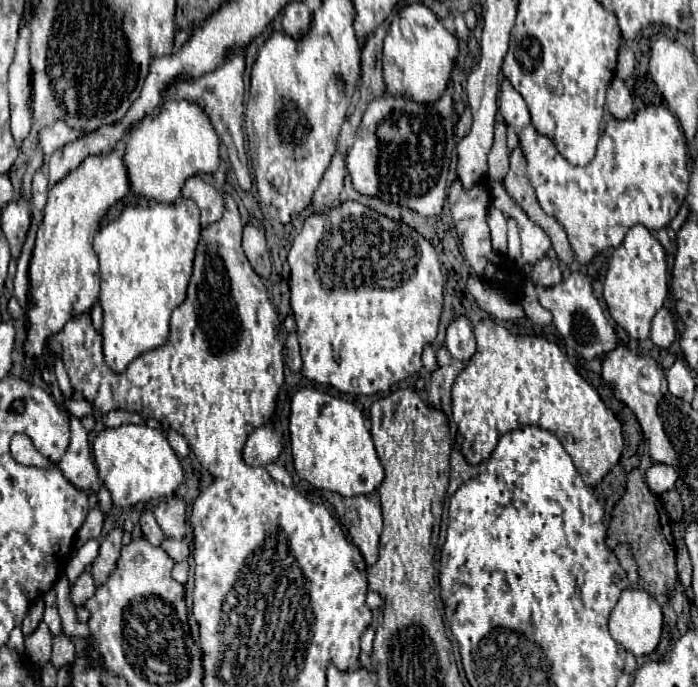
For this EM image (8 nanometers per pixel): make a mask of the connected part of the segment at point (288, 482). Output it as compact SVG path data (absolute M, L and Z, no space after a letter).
M269 464L269 466L267 466L267 472L271 474L273 480L277 480L277 482L281 482L281 484L285 484L285 486L293 486L293 480L291 480L291 476L289 476L289 472L287 472L285 468L281 468L281 466L277 466L277 464Z

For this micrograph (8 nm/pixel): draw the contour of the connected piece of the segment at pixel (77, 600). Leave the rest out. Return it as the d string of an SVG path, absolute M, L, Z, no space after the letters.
M83 572L83 574L77 578L77 582L73 584L73 588L71 588L71 604L73 604L75 608L79 608L79 606L83 606L93 594L95 594L95 582L93 582L93 578L91 578L89 572Z

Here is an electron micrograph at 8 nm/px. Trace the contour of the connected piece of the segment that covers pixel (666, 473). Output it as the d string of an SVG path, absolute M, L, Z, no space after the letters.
M653 464L647 470L645 480L650 490L661 496L663 492L667 492L675 486L677 472L671 466L665 466L665 464Z

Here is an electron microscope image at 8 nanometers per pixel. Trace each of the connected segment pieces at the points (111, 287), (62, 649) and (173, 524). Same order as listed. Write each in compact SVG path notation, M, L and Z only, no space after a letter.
M177 200L175 204L151 204L151 206L129 206L123 214L103 226L95 240L93 250L99 258L101 272L101 306L103 306L103 354L105 362L113 372L123 372L137 356L155 350L167 342L171 312L185 300L187 284L191 278L191 266L195 248L199 242L199 208L193 200Z
M59 632L53 636L53 656L51 656L51 664L59 670L65 668L73 662L75 658L75 642L71 636L67 636L65 632Z
M178 496L166 499L155 507L153 514L155 514L159 526L163 528L165 536L179 538L179 540L185 536L185 532L187 532L185 510L187 510L187 502Z

